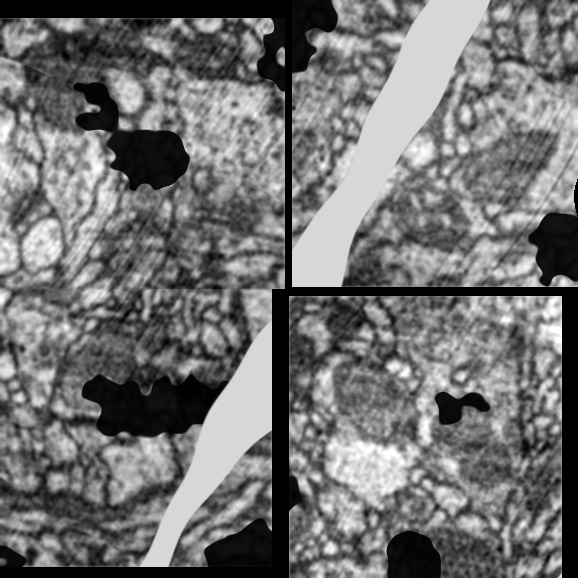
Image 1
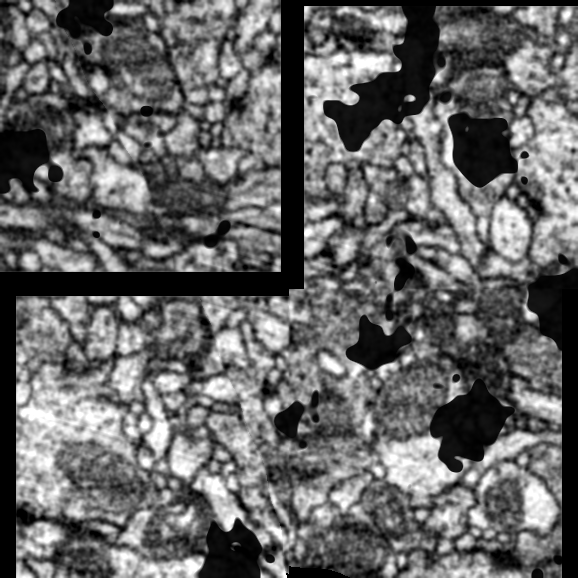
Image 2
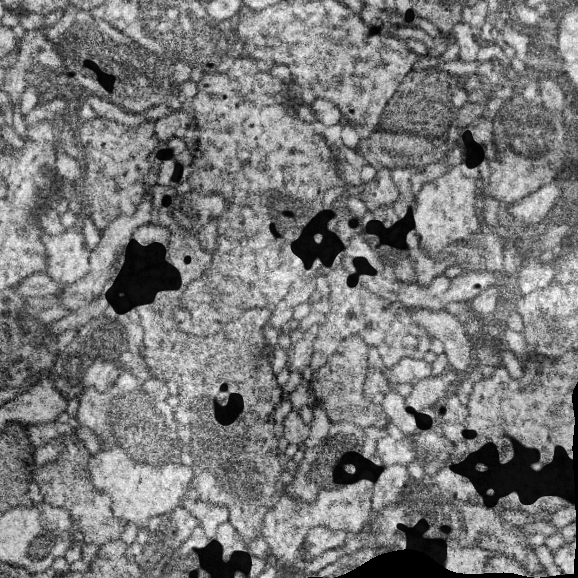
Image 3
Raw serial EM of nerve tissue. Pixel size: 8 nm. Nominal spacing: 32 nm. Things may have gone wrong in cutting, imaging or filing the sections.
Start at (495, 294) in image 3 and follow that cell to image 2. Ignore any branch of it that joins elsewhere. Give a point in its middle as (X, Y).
(132, 340)

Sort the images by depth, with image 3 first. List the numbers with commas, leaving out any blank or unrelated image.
3, 1, 2

